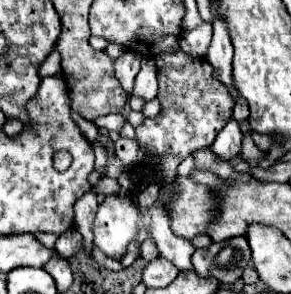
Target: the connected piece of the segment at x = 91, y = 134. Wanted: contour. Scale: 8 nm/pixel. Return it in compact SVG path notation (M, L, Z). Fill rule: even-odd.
M72 110L72 118L75 119L77 127L81 129L81 133L85 135L85 139L87 139L87 141L95 141L95 139L99 137L99 131L97 131L97 125L95 125L95 123L89 123L89 121L81 119L81 115L77 114L73 110Z

